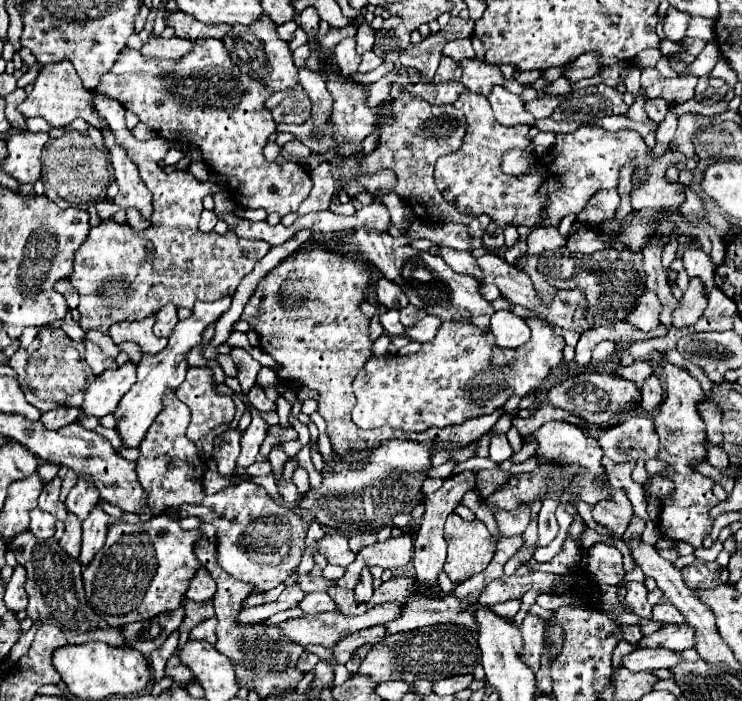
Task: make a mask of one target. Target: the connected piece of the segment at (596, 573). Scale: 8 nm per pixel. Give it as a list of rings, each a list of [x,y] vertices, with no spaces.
[[[595,543],[583,555],[583,567],[587,565],[589,575],[597,583],[617,585],[625,577],[623,569],[623,553],[617,547],[609,547],[605,543]]]

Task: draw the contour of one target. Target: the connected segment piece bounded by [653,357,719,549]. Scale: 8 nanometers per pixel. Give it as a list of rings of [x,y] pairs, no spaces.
[[[661,357],[661,369],[663,369],[665,385],[667,385],[667,395],[665,395],[665,401],[663,401],[657,417],[653,419],[653,423],[655,423],[655,431],[659,435],[659,441],[661,441],[659,459],[669,463],[669,467],[665,471],[661,471],[661,475],[673,479],[675,493],[663,501],[657,525],[659,525],[659,531],[663,537],[669,537],[675,541],[687,541],[695,549],[699,549],[703,539],[711,533],[713,523],[715,523],[715,519],[711,519],[709,511],[719,503],[719,499],[711,493],[715,481],[703,477],[701,473],[697,473],[693,469],[695,463],[703,461],[705,453],[707,453],[705,425],[697,413],[697,405],[701,403],[701,399],[705,395],[703,395],[703,389],[699,387],[699,381],[687,369],[669,363],[665,357]]]

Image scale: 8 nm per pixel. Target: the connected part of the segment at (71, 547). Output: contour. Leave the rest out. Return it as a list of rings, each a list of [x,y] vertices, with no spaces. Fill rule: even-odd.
[[[67,515],[65,519],[65,535],[59,539],[59,545],[71,555],[71,557],[79,557],[79,543],[81,543],[81,519],[77,519],[77,515]]]

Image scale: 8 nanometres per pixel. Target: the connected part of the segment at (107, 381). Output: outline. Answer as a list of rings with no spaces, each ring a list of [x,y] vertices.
[[[127,361],[117,369],[103,371],[85,391],[85,401],[81,409],[87,415],[103,417],[115,411],[119,399],[133,387],[135,383],[135,363]]]

